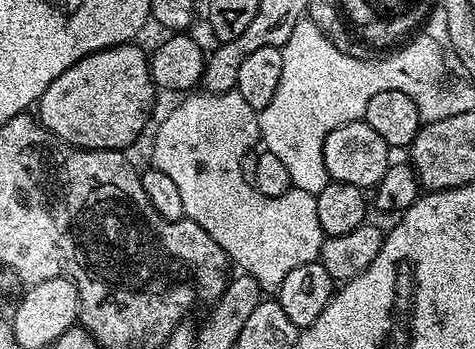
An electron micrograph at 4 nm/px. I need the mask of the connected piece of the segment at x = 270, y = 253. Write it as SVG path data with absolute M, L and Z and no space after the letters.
M193 92L186 95L183 102L177 106L168 116L166 121L158 126L157 134L155 136L155 145L153 147L153 156L150 163L152 167L157 168L166 175L173 179L175 186L178 187L179 195L182 197L182 203L186 217L200 226L201 229L207 230L211 238L215 239L215 242L219 243L219 246L225 253L228 254L230 261L238 268L242 273L248 276L252 276L259 282L262 293L275 294L279 286L283 282L283 278L291 271L295 270L298 266L303 266L311 263L316 263L321 254L322 242L324 240L324 232L319 226L319 216L316 213L317 199L314 193L309 191L299 190L298 188L291 188L284 194L277 198L269 198L265 194L259 194L257 190L253 188L250 179L242 173L242 158L248 155L254 148L253 144L257 144L260 139L260 117L258 111L249 106L247 102L243 102L243 96L238 92Z

